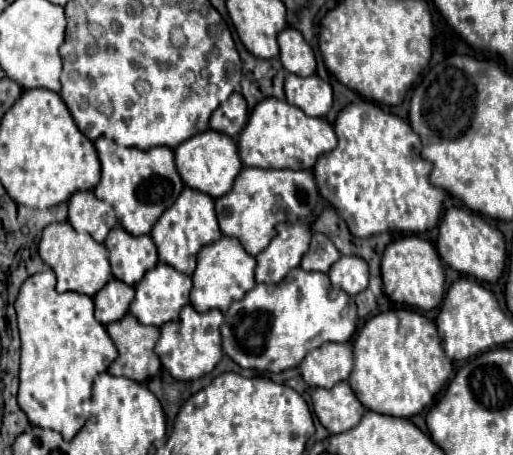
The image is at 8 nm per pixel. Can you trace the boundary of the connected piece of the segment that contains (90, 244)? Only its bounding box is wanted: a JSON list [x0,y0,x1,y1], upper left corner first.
[39,200,111,297]

